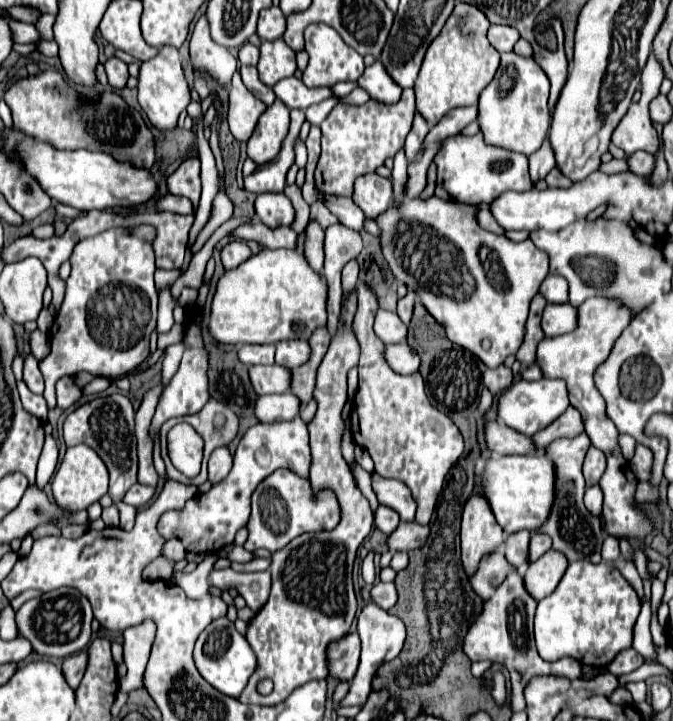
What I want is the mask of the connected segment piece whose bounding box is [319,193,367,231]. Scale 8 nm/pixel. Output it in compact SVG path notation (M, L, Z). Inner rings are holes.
M319 193L319 199L329 207L329 211L333 215L337 215L337 219L345 227L355 229L355 231L363 231L367 217L365 217L365 213L361 213L361 209L351 199L345 199L345 197L327 197L327 195L321 195L321 193Z

